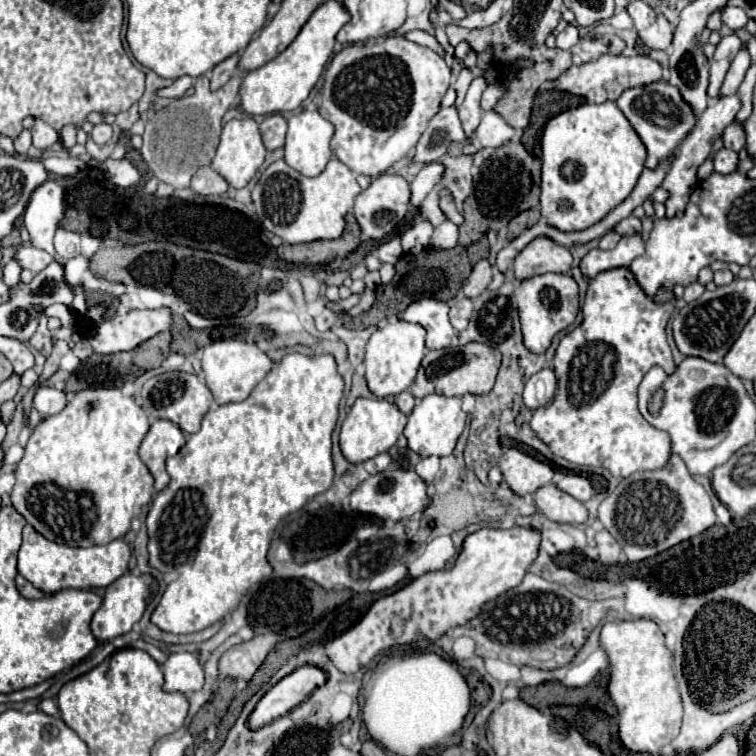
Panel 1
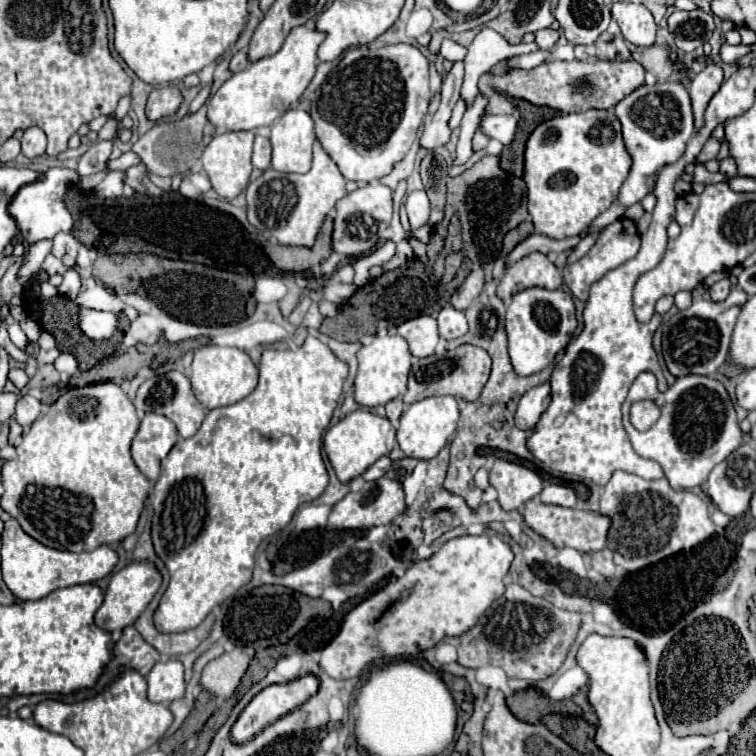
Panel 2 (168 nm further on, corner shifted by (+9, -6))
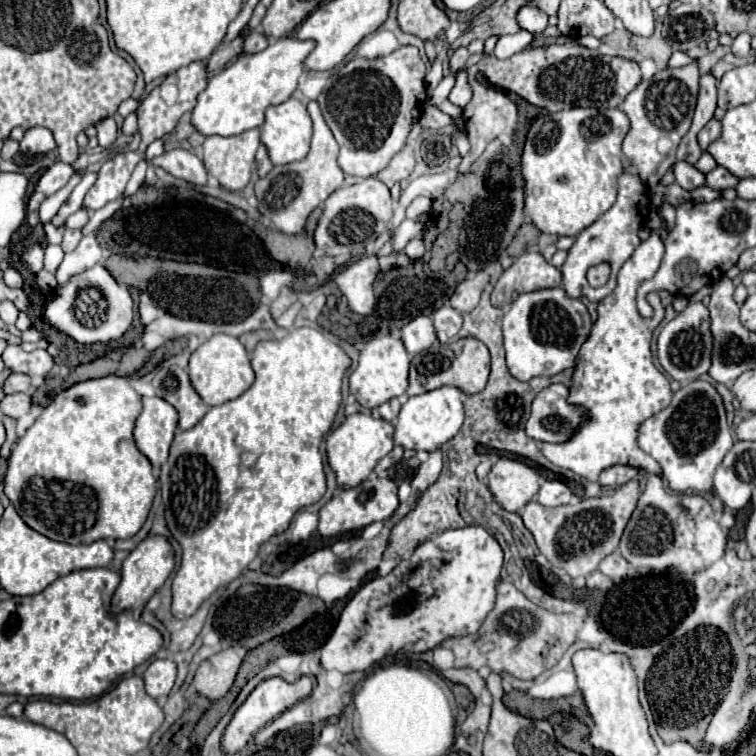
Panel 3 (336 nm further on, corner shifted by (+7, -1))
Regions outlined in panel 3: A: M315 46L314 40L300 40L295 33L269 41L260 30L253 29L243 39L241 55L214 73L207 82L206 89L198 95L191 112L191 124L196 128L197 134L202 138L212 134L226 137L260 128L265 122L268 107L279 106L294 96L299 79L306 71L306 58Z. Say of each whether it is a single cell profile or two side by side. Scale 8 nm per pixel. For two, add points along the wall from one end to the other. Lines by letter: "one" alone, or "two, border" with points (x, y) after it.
A: two, border (269, 41), (267, 46), (260, 51), (241, 55)

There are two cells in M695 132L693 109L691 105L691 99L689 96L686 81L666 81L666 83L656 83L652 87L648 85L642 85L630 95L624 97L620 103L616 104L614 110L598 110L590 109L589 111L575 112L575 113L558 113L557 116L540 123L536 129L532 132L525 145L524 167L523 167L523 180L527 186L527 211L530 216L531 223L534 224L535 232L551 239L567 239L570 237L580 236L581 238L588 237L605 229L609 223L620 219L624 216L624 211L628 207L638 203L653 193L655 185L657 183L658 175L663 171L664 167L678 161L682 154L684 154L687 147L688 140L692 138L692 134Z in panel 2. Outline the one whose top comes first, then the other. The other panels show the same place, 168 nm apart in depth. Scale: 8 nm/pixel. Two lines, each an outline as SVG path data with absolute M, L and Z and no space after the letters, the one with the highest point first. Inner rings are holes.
M684 80L656 83L652 87L642 85L616 104L614 112L621 124L625 151L628 151L629 158L632 158L629 175L610 207L604 213L598 215L584 231L581 231L579 235L581 238L605 229L609 223L623 217L624 211L628 207L642 201L646 195L653 193L658 175L664 167L682 157L688 140L692 138L692 134L695 132L691 99Z
M598 109L558 113L540 123L528 137L523 157L531 223L535 232L557 240L579 236L610 207L632 163L614 110Z

